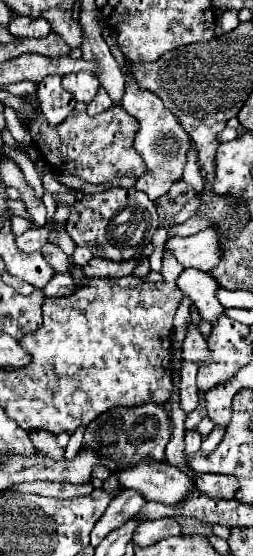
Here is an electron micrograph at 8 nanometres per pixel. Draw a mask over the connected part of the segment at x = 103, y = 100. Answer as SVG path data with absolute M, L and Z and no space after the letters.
M101 88L101 90L97 92L97 96L93 98L93 104L87 106L87 114L89 114L89 116L97 116L97 114L109 110L111 106L113 106L113 102L111 102L109 94L105 94L105 90Z

